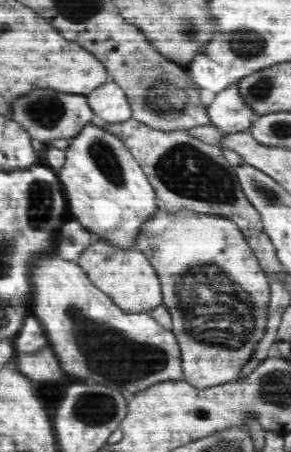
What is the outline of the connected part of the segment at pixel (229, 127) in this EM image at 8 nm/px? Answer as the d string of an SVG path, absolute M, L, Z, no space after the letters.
M238 84L217 92L207 111L214 126L227 134L248 131L256 122L256 113L242 96Z

